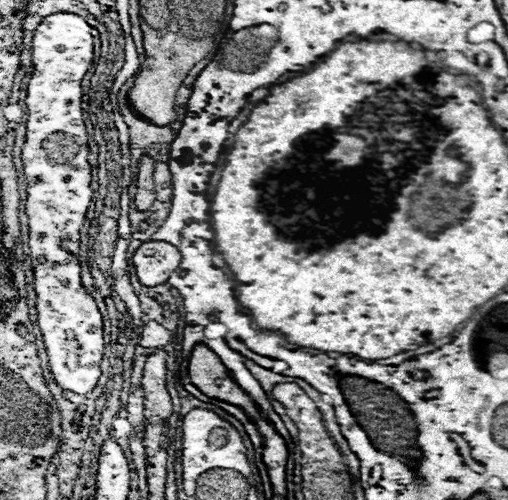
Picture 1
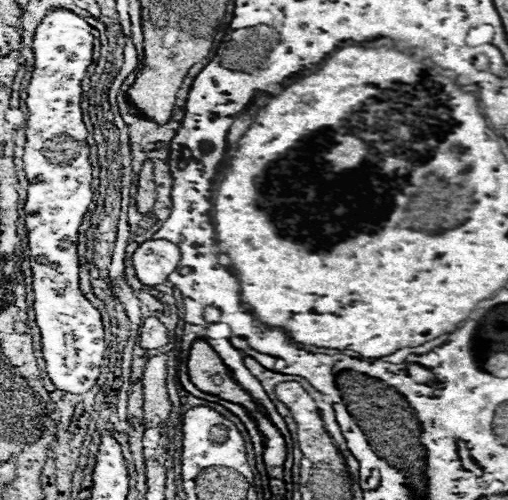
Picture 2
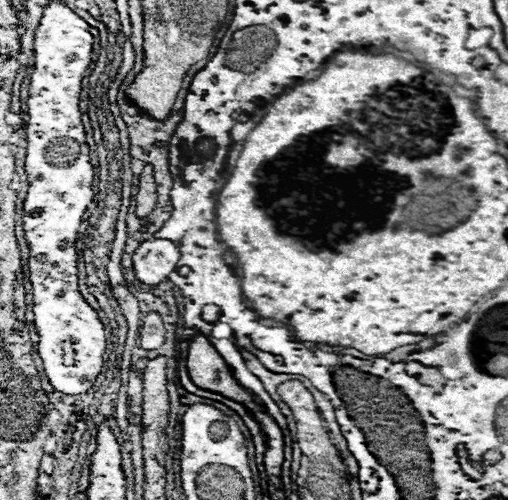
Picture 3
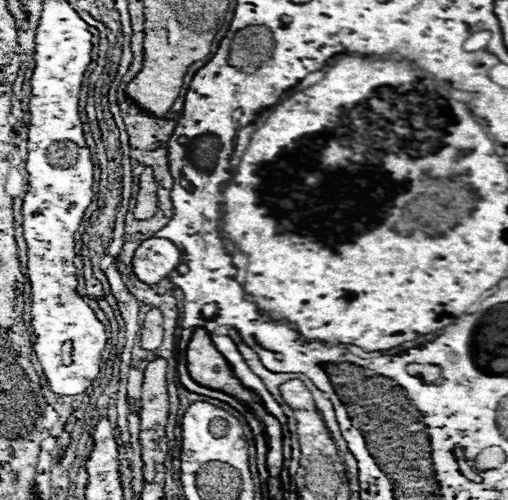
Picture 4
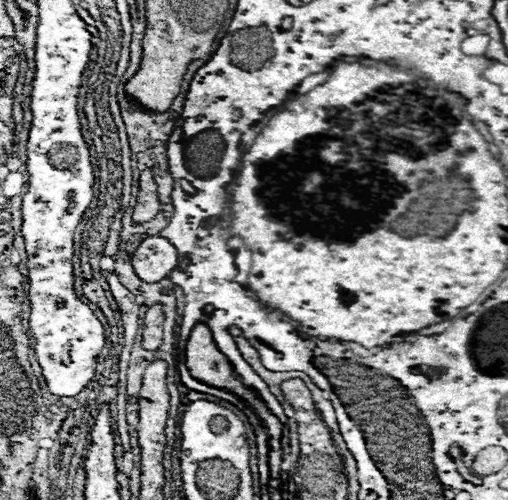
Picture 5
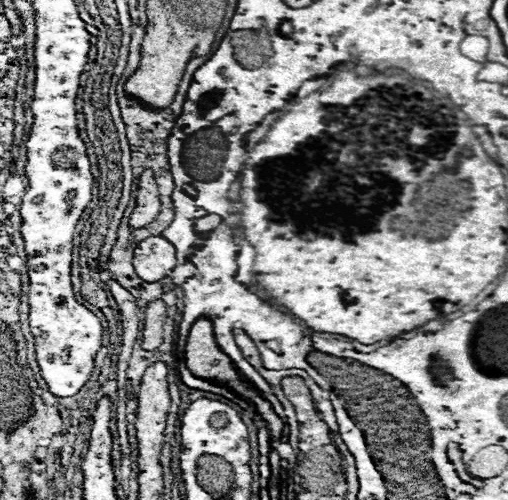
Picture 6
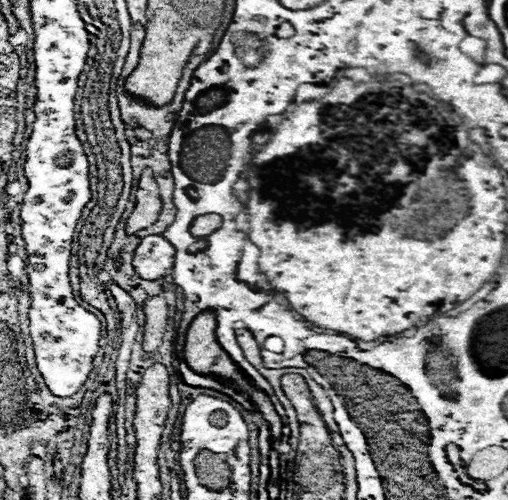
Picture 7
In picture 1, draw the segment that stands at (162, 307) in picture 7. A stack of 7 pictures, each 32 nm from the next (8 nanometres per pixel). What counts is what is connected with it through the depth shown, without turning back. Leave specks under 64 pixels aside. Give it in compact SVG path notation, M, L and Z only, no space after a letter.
M148 322L140 334L140 344L144 348L158 348L158 346L168 344L170 340L172 340L172 332L168 332L164 326L156 322Z

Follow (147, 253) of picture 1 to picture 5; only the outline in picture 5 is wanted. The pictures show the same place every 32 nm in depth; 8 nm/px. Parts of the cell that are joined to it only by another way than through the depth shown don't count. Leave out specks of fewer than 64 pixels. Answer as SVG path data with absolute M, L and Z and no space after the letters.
M150 236L134 250L132 266L142 282L160 282L178 266L178 250L166 238Z

